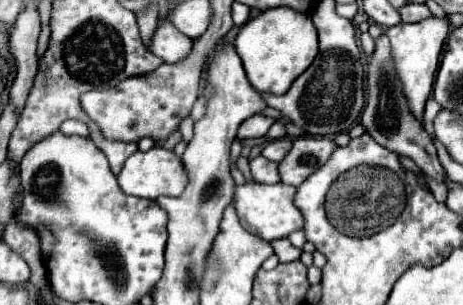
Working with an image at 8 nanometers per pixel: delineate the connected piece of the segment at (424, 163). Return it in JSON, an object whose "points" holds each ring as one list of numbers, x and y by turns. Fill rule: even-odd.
{"points":[[385,35,379,37,375,45,373,57,369,57,369,69,367,69,367,83,369,83,369,93,367,93,367,105,361,115,361,123,367,127,367,133,383,147,407,155,415,161,415,165,431,179,443,183,447,173,443,165,437,159,437,151,433,145,433,139,425,133,425,129,413,121,413,115,409,113,405,105,405,97,401,93,401,83,397,81,397,75,393,75,393,65,389,57,389,41,385,41]]}

